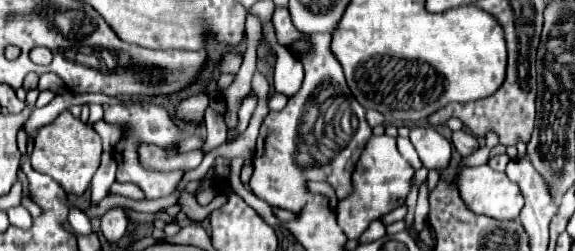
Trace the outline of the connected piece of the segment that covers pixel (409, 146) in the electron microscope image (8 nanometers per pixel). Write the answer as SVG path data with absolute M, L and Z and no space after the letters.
M397 136L396 142L398 151L403 157L406 157L407 161L414 168L414 170L416 171L420 169L422 167L422 163L410 139Z

